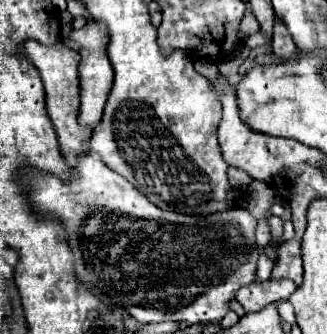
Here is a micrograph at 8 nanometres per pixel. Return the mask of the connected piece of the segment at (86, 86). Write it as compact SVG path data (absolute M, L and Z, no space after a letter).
M91 20L81 30L73 30L63 42L69 44L73 50L79 50L79 54L81 54L81 64L79 64L81 114L79 114L79 122L93 128L99 124L99 120L103 116L103 108L105 108L105 102L107 102L107 96L109 96L111 84L113 84L113 68L111 68L111 62L107 60L107 32L103 32L101 24L95 24Z

